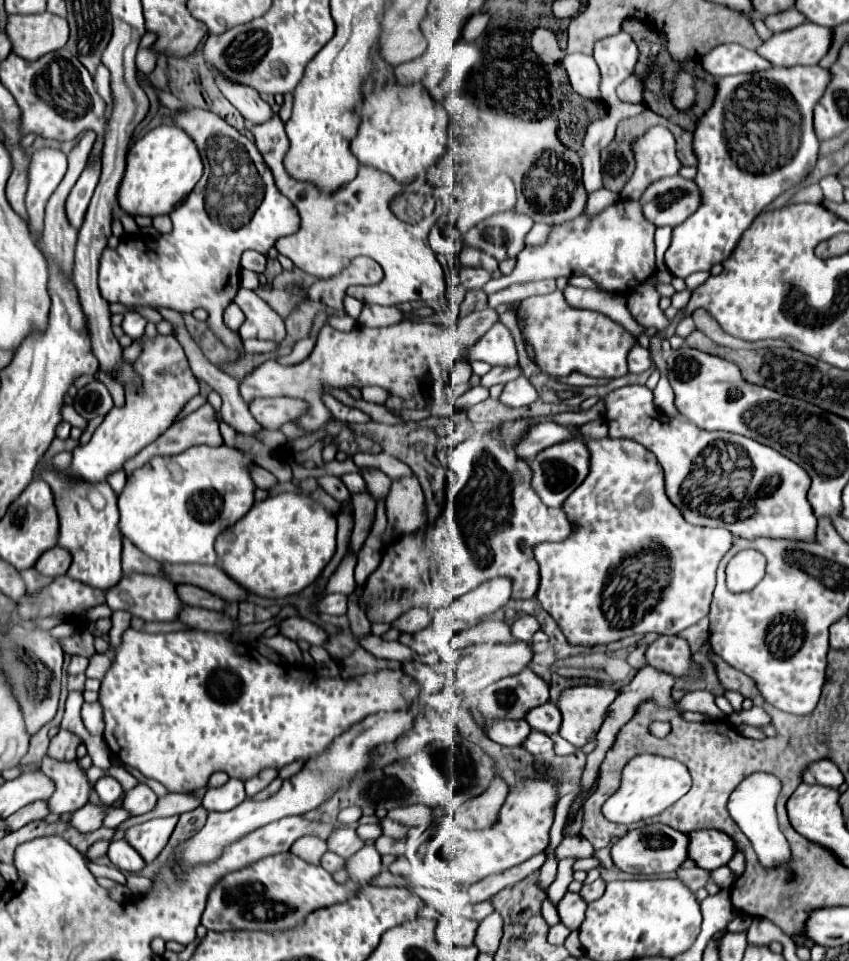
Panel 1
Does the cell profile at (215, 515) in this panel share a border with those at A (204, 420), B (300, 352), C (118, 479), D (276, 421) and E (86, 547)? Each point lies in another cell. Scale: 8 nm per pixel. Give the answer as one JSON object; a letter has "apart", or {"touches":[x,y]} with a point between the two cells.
{"A":{"touches":[175,454]},"B":"apart","C":{"touches":[124,486]},"D":"apart","E":{"touches":[118,517]}}

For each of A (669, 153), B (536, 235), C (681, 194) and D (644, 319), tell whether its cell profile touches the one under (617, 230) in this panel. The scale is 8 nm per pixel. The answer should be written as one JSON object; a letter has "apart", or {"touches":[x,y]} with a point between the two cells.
{"A":{"touches":[629,199]},"B":{"touches":[545,239]},"C":{"touches":[645,215]},"D":{"touches":[637,287]}}

